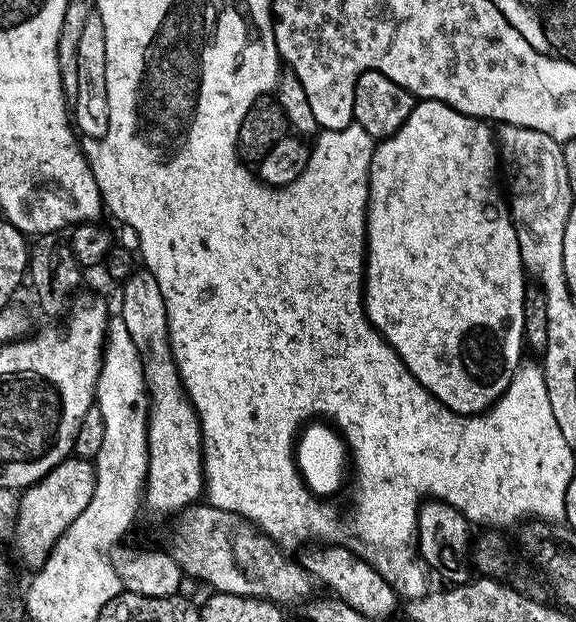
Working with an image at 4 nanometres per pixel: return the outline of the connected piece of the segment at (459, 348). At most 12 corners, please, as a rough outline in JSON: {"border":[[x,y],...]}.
{"border":[[492,127],[371,153],[363,305],[456,414],[525,354]]}

